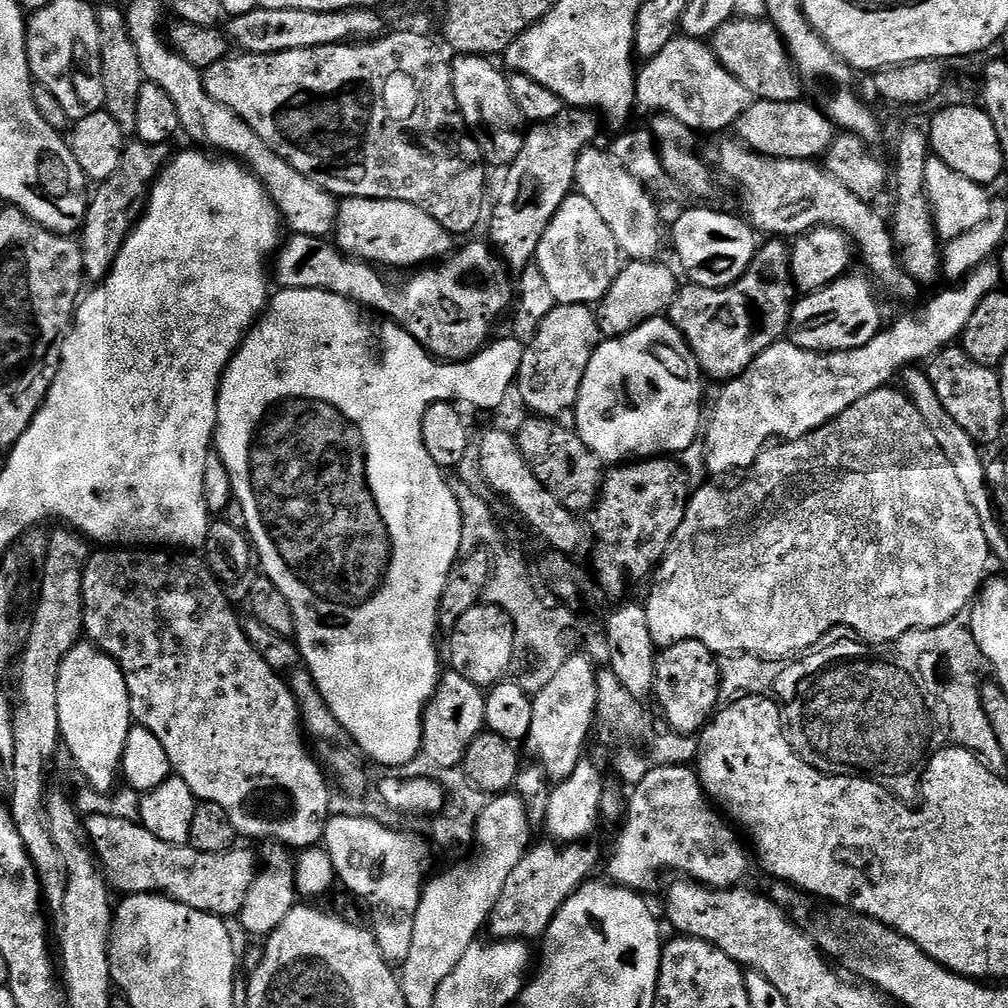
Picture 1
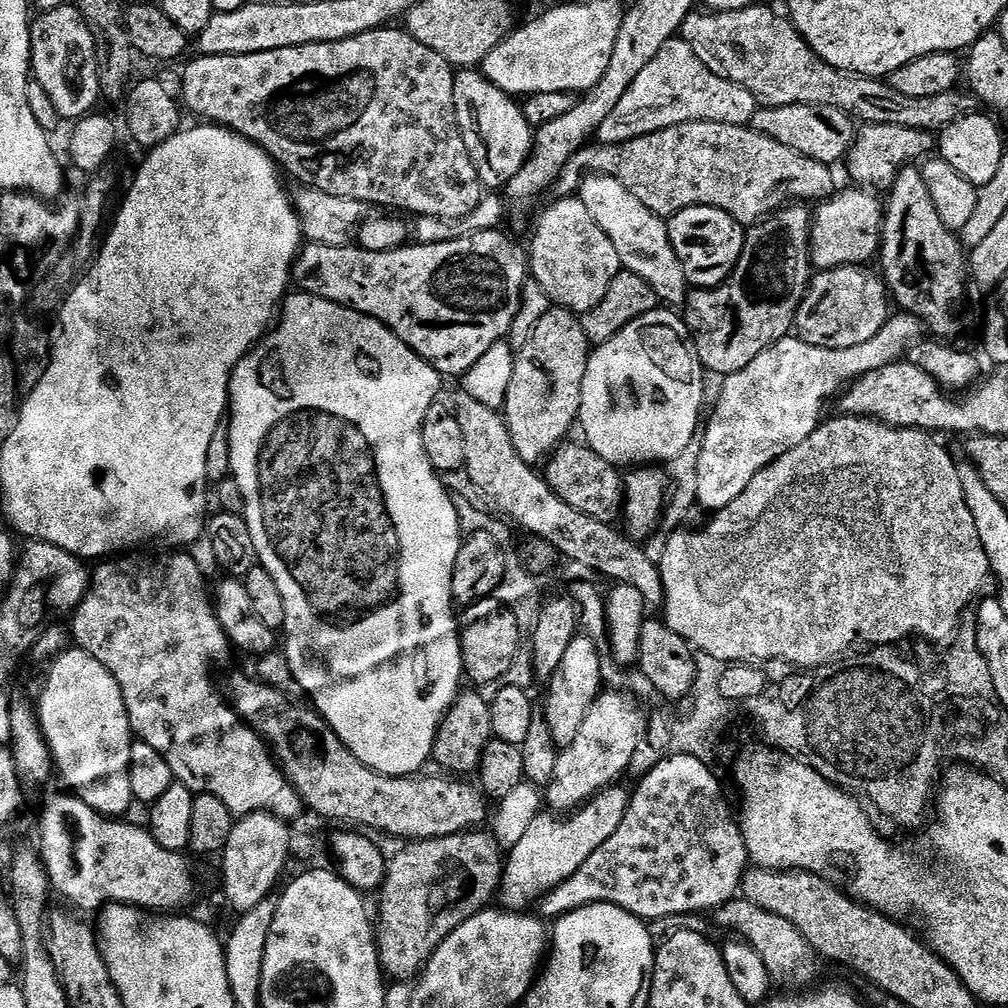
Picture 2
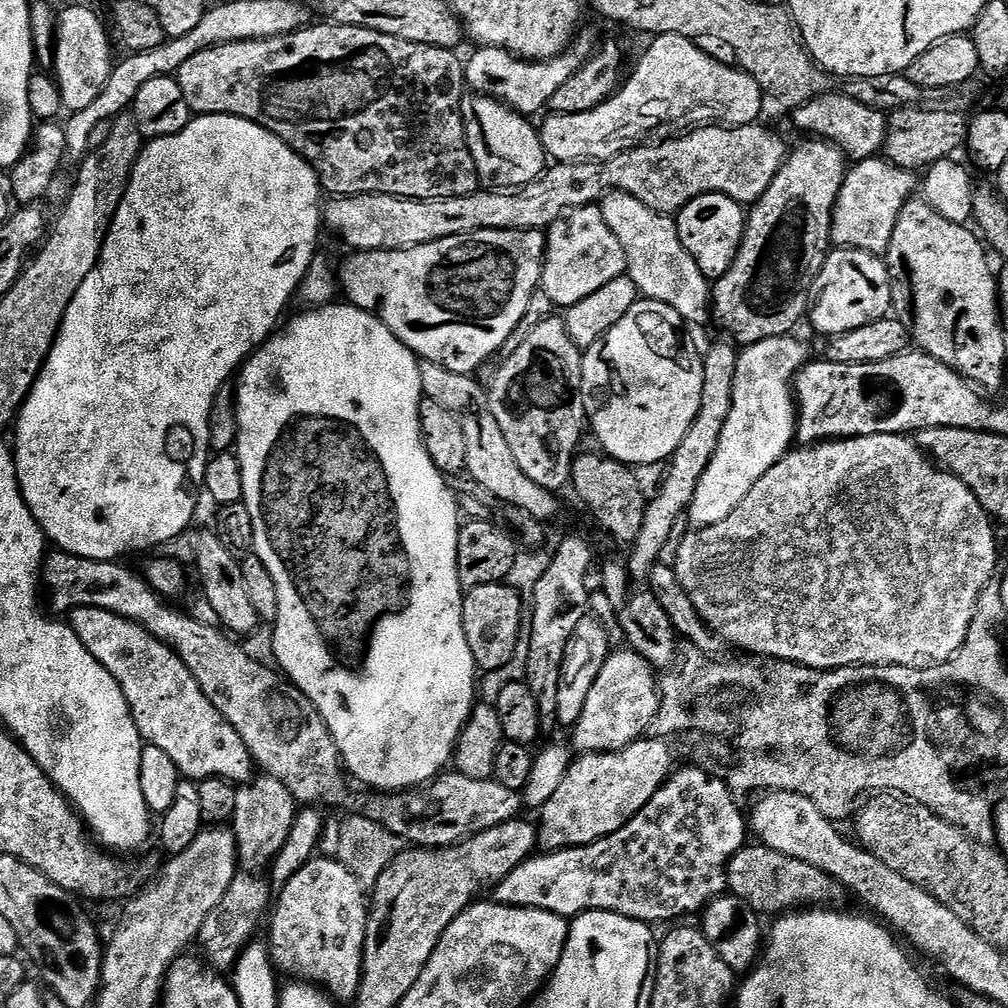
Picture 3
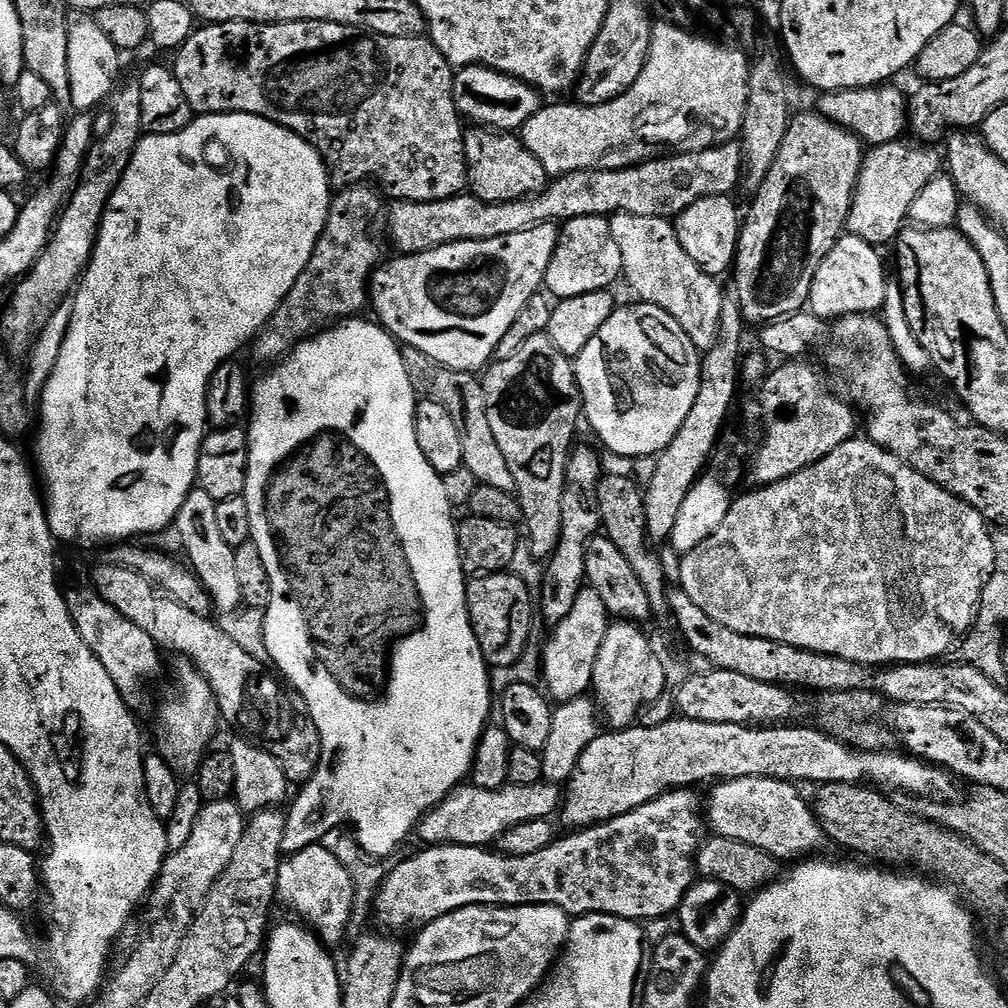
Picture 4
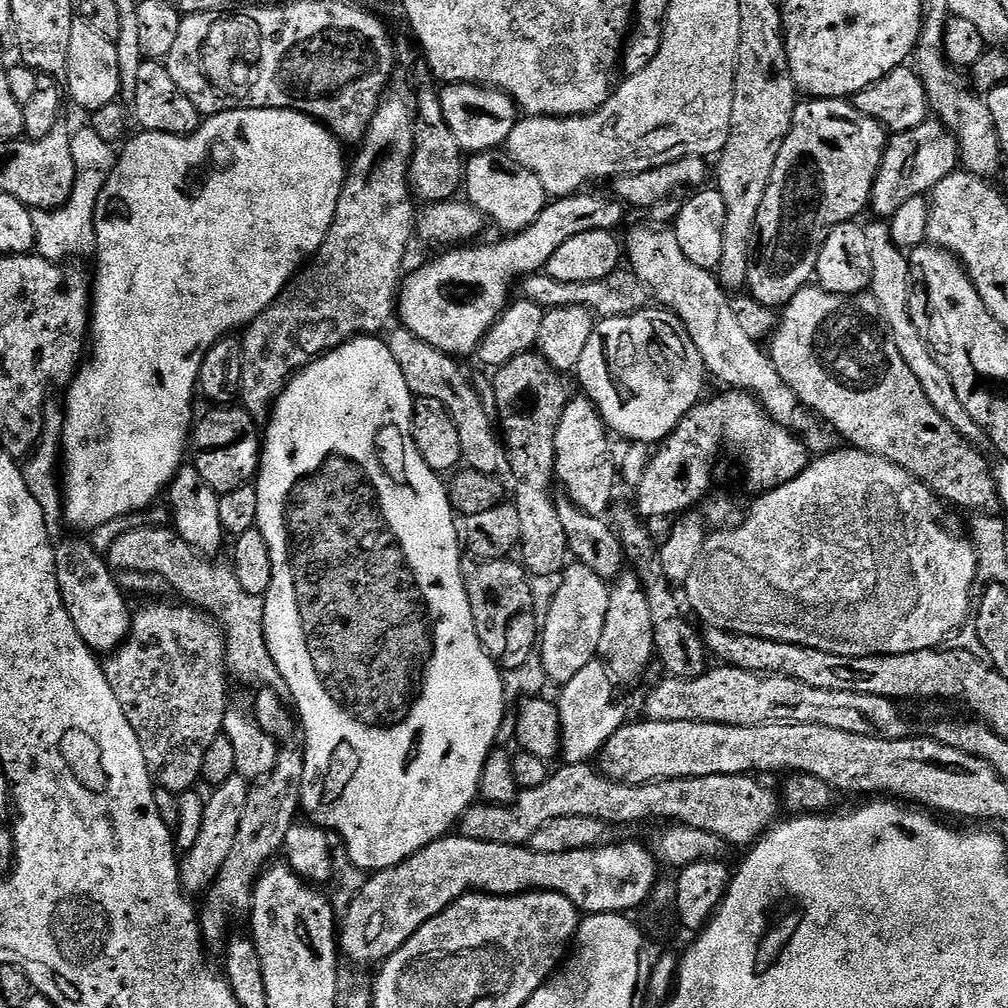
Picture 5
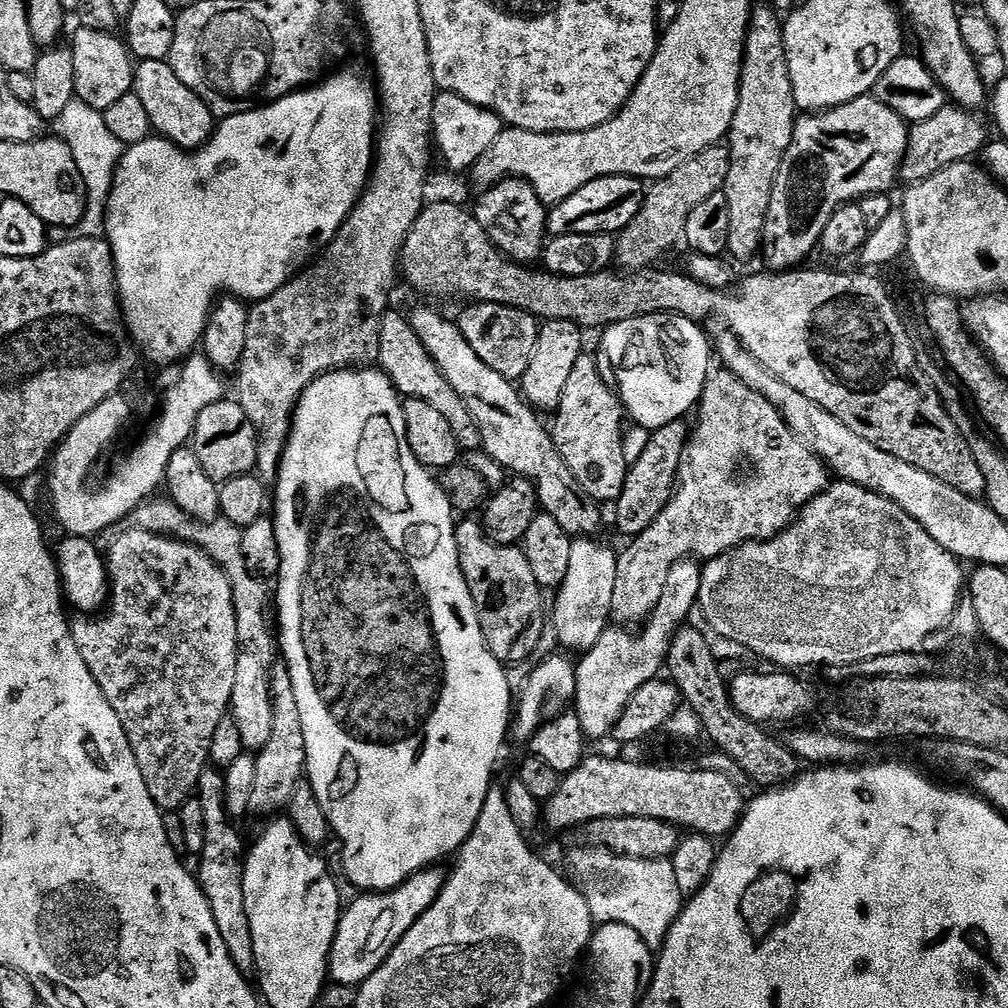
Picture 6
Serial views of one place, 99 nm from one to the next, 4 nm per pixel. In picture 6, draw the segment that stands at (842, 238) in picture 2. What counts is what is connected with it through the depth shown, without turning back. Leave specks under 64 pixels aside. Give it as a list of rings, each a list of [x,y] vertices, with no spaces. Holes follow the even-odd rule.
[[[946,106],[925,120],[917,120],[911,125],[904,160],[900,163],[899,179],[911,186],[933,176],[947,164],[962,164],[973,159],[972,155],[983,153],[990,135],[984,129],[975,111],[959,106]]]

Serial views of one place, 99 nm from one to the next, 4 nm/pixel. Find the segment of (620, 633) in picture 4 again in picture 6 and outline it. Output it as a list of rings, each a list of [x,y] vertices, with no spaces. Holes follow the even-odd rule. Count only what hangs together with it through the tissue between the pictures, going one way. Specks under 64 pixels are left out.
[[[713,371],[704,383],[704,393],[694,412],[696,425],[691,425],[688,442],[680,455],[678,479],[666,503],[656,521],[635,537],[624,553],[617,555],[612,599],[612,616],[620,619],[617,621],[643,621],[656,607],[666,586],[666,574],[670,574],[678,561],[699,558],[707,562],[741,544],[771,540],[830,483],[830,472],[824,461],[789,430],[775,406],[766,402],[762,394],[750,390],[734,373],[719,371]]]

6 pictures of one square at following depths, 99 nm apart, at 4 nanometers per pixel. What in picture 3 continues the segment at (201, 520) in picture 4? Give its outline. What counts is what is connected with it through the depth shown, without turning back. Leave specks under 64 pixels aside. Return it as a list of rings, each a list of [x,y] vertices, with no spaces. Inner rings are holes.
[[[200,530],[191,533],[190,544],[196,558],[196,574],[202,588],[203,598],[208,600],[215,613],[217,613],[220,625],[229,633],[239,636],[248,636],[256,630],[258,618],[254,614],[254,608],[250,604],[250,598],[246,595],[246,588],[242,583],[242,574],[239,559],[232,550],[221,542],[219,535],[212,531]]]

